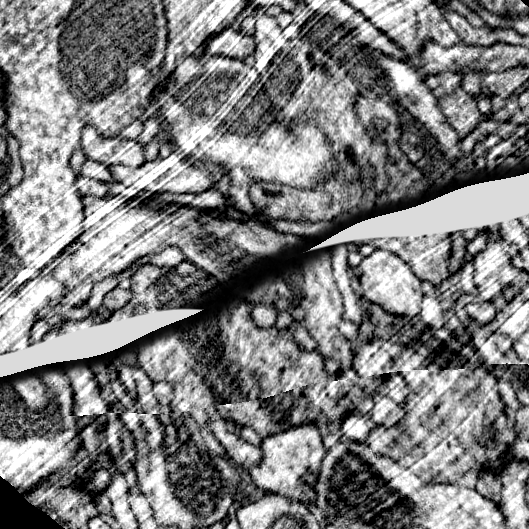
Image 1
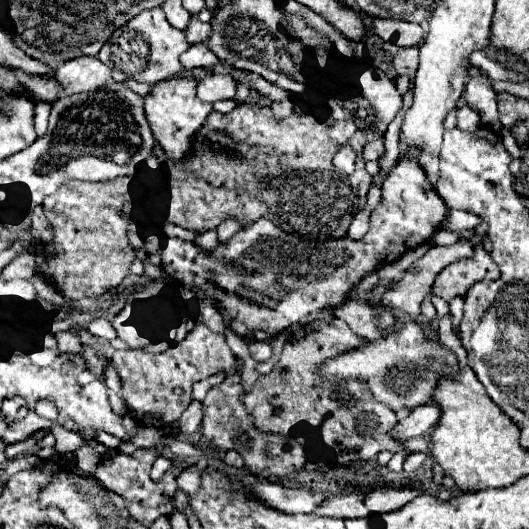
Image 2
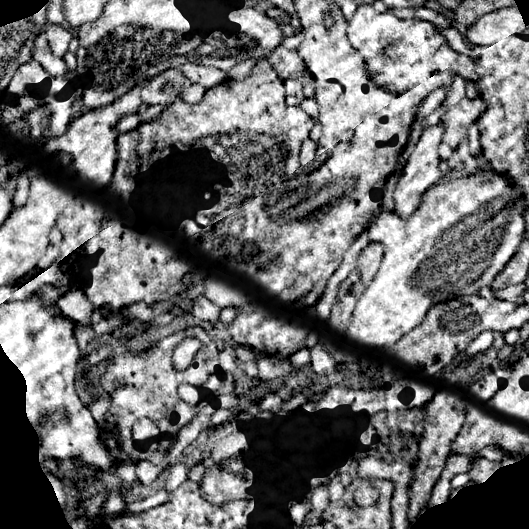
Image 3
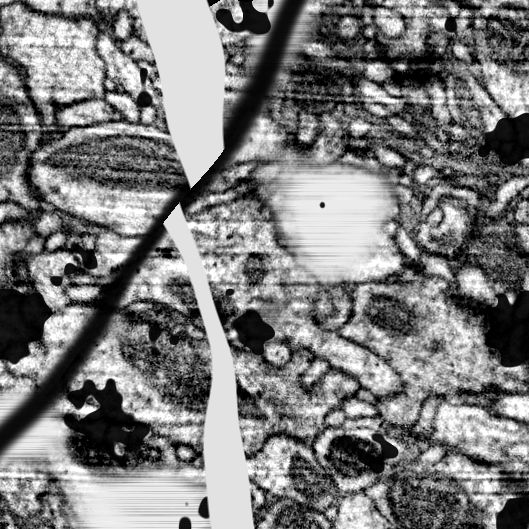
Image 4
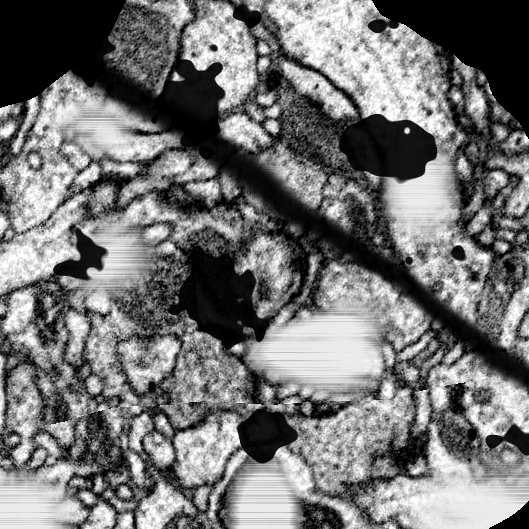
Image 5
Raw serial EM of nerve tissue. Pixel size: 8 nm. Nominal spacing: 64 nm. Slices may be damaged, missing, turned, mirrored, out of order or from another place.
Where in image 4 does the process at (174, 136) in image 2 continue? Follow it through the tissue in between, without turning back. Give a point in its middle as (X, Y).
(284, 466)

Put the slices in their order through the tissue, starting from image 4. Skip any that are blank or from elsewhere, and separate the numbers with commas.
4, 3, 1, 2, 5

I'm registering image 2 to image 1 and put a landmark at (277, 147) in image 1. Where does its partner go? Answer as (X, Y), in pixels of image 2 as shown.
(343, 376)

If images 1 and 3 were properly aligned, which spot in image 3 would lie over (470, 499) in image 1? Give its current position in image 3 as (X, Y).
(31, 257)

